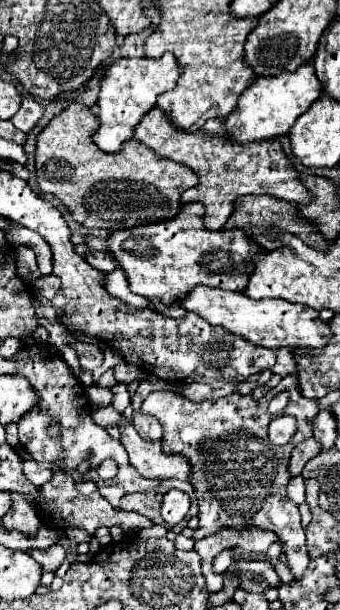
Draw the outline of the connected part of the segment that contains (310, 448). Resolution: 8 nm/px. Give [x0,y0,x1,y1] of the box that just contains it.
[288,439,320,475]

